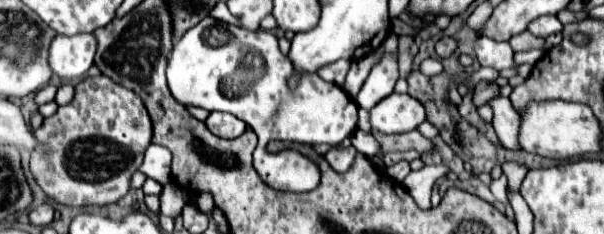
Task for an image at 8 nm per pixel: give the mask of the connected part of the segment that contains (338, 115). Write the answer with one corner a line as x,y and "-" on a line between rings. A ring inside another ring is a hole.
213,17
201,19
189,33
185,33
171,51
167,63
167,83
173,97
189,107
203,107
207,111
227,111
245,121
255,135
259,137
257,145
265,145
269,141
293,141
293,143
325,143
339,145
345,137
351,137
357,129
357,103
337,85
323,81
317,73
301,73
297,87
289,89
289,79
295,75
295,67
289,57
285,57
277,47
277,37
269,31
257,29
247,31
243,27
233,27

